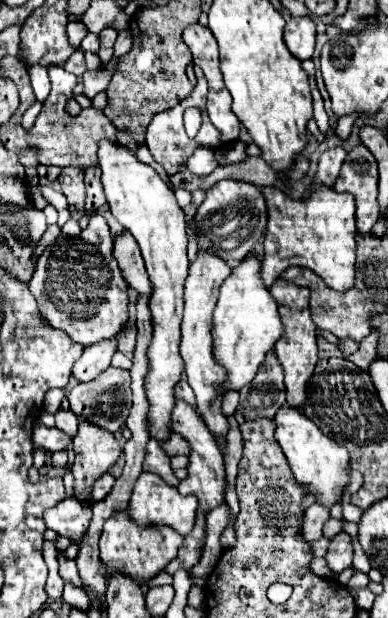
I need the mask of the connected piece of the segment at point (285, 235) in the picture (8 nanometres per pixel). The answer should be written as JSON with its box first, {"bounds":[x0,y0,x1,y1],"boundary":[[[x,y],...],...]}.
{"bounds":[260,186,356,292],"boundary":[[[318,186],[308,200],[292,200],[274,188],[262,188],[268,204],[268,232],[264,240],[264,262],[260,278],[266,288],[290,266],[310,268],[328,288],[346,292],[354,286],[356,264],[356,214],[354,198],[350,194],[332,192],[332,188]]]}

